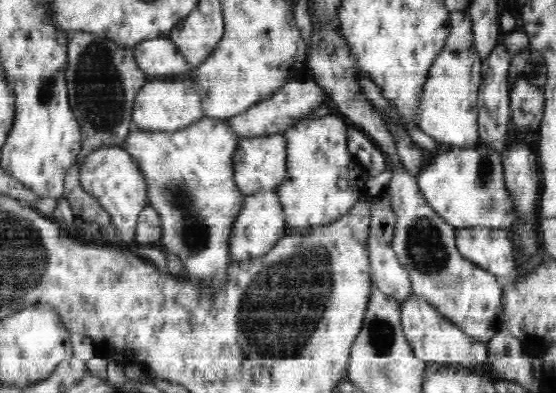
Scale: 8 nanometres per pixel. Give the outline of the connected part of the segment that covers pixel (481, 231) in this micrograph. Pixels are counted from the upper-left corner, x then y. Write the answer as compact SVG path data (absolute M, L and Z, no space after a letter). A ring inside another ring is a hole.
M461 227L456 232L456 246L464 258L494 275L513 275L516 260L510 229Z

